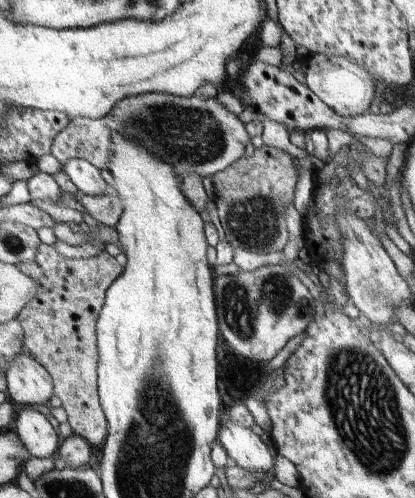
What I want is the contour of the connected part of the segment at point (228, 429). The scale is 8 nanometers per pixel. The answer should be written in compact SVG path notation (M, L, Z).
M226 418L220 423L217 440L240 468L264 474L273 470L275 463L268 450L269 446L250 428L236 424L232 418Z

